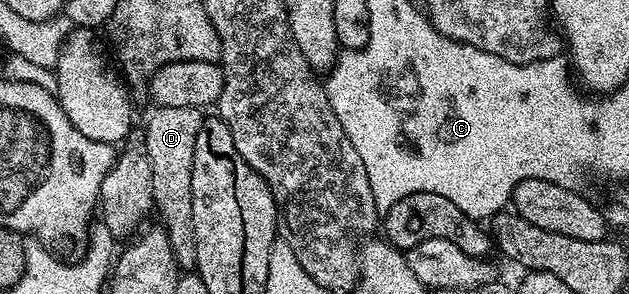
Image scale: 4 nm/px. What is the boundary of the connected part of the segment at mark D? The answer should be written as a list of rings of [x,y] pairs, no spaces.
[[[158,108],[146,124],[144,151],[152,166],[152,198],[161,227],[172,246],[179,269],[196,265],[196,230],[192,222],[192,162],[196,154],[196,138],[200,134],[203,113],[196,108]]]

